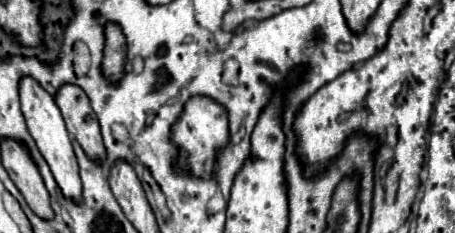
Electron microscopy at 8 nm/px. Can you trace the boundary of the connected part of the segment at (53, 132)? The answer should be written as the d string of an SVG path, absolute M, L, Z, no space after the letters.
M22 78L22 82L20 82L20 102L22 102L22 114L26 118L28 130L34 138L34 142L38 144L40 154L48 162L62 194L72 202L80 202L82 182L80 182L80 174L78 174L78 162L76 162L76 156L74 156L74 150L72 150L72 142L70 142L70 136L68 136L66 124L62 120L60 108L56 106L54 98L46 90L42 90L38 86L38 82L34 82L32 78Z

